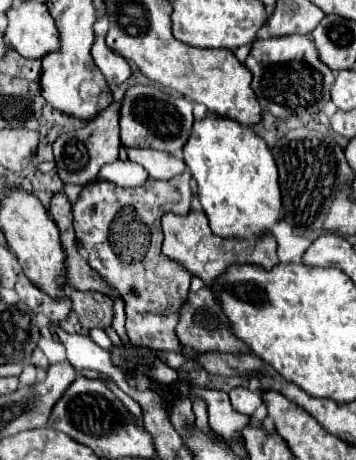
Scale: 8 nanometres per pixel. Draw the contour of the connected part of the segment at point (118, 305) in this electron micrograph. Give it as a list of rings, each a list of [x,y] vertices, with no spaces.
[[[110,297],[112,299],[112,305],[114,305],[114,321],[112,321],[112,327],[116,329],[116,333],[120,335],[120,339],[124,341],[124,343],[128,343],[128,337],[126,337],[126,329],[124,329],[124,303],[122,303],[122,299],[118,299],[118,297]]]

